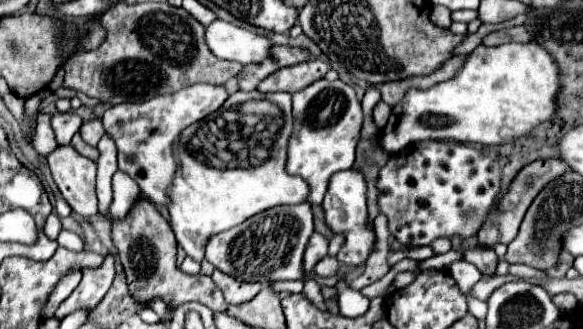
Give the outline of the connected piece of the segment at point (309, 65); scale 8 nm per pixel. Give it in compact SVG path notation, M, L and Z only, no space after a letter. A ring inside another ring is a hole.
M308 60L302 62L298 66L288 66L288 68L280 68L278 72L270 74L268 78L264 78L258 84L258 90L262 86L260 92L298 92L302 88L306 88L308 84L320 80L326 72L330 70L330 66L322 60Z

